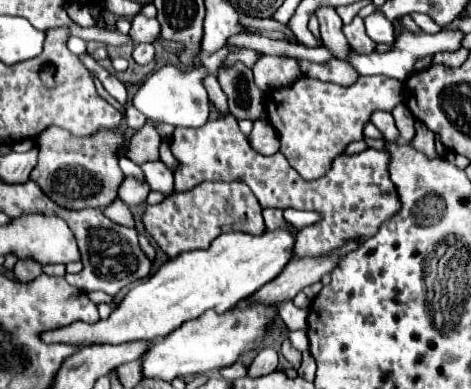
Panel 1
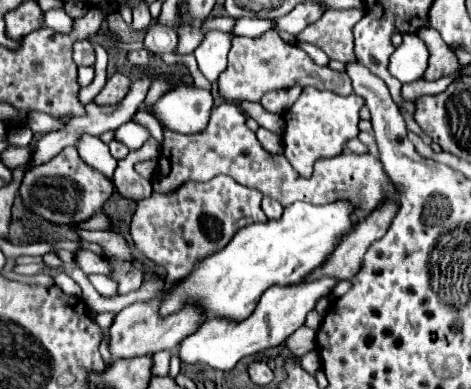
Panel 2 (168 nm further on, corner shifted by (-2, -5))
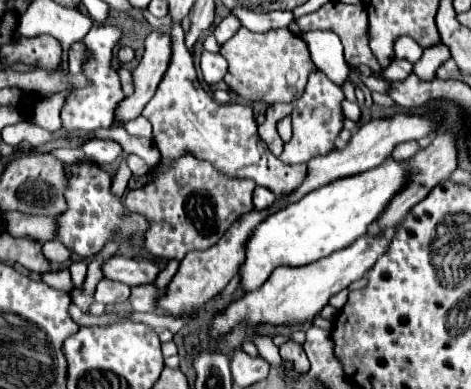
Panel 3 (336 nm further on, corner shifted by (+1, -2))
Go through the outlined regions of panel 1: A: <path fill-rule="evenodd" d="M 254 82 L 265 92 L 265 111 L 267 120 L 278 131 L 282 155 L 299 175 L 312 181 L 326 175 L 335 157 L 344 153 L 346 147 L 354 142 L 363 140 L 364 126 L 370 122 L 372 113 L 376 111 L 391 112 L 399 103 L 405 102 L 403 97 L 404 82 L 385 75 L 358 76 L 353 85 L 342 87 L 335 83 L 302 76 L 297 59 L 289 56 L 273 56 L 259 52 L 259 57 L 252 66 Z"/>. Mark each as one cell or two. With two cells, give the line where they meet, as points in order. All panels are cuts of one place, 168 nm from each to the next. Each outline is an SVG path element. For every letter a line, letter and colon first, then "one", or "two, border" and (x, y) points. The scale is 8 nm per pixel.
A: two, border (301, 76), (285, 86), (272, 88), (266, 93)

